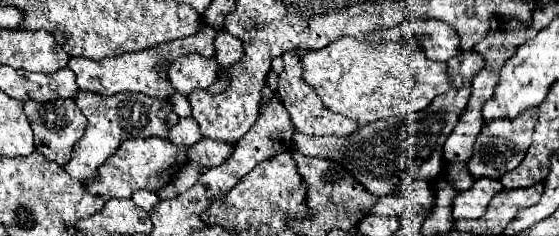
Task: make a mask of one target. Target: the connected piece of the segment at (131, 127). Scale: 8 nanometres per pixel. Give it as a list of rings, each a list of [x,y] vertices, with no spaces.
[[[76,94],[76,104],[82,114],[88,118],[88,126],[74,144],[72,158],[64,170],[80,182],[98,182],[98,168],[116,154],[118,146],[128,138],[168,138],[172,126],[178,124],[178,114],[172,110],[172,104],[166,100],[150,98],[146,94],[114,94],[114,98],[102,98],[100,94]]]

